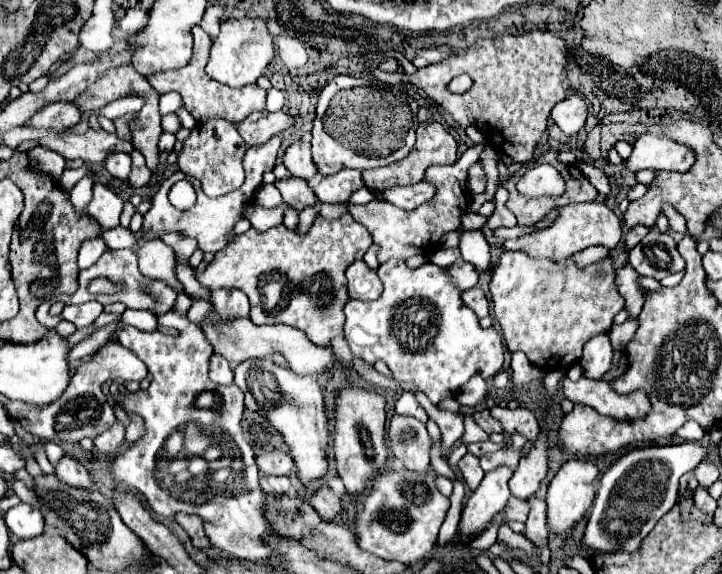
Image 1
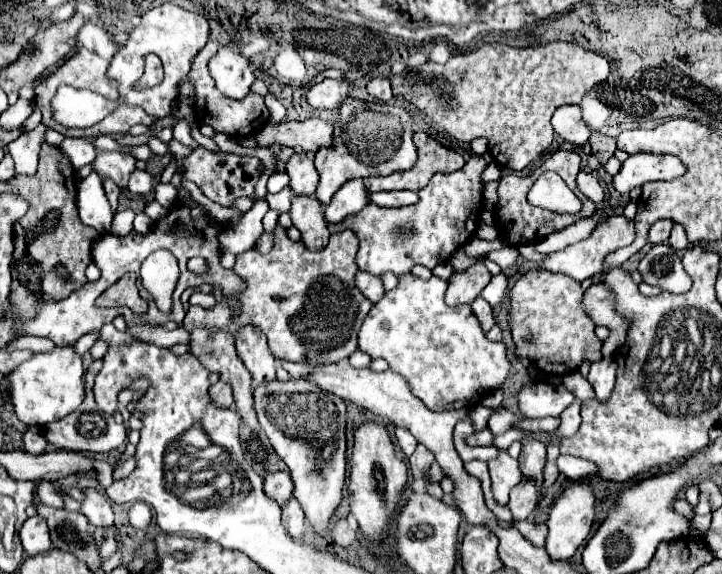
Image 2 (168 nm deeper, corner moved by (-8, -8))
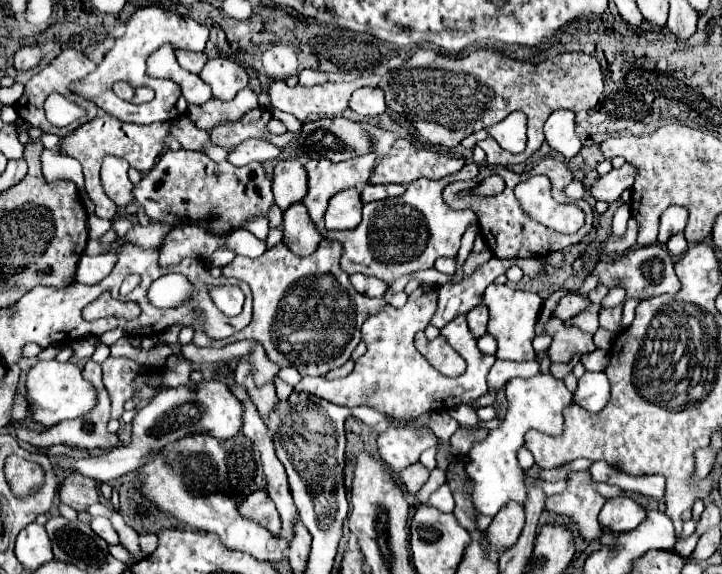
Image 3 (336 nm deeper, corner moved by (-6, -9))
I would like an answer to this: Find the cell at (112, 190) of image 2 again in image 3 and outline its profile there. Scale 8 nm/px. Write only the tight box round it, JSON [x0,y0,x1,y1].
[57,114,173,220]

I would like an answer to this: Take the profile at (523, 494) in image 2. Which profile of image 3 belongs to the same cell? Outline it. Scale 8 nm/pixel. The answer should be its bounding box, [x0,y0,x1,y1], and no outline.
[485,502,525,552]

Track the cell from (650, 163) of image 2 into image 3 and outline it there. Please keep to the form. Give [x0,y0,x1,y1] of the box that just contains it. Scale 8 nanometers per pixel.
[589,164,635,202]

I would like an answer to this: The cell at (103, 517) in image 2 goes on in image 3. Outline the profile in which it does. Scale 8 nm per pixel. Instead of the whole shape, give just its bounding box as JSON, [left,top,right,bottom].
[91,518,119,544]

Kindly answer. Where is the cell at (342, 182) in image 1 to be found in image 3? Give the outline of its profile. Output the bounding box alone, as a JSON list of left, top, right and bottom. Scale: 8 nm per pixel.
[325,190,361,230]

